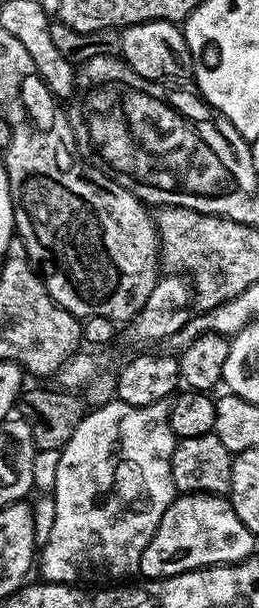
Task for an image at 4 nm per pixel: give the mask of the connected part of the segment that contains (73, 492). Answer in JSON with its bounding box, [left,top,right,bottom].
[38,401,178,585]

